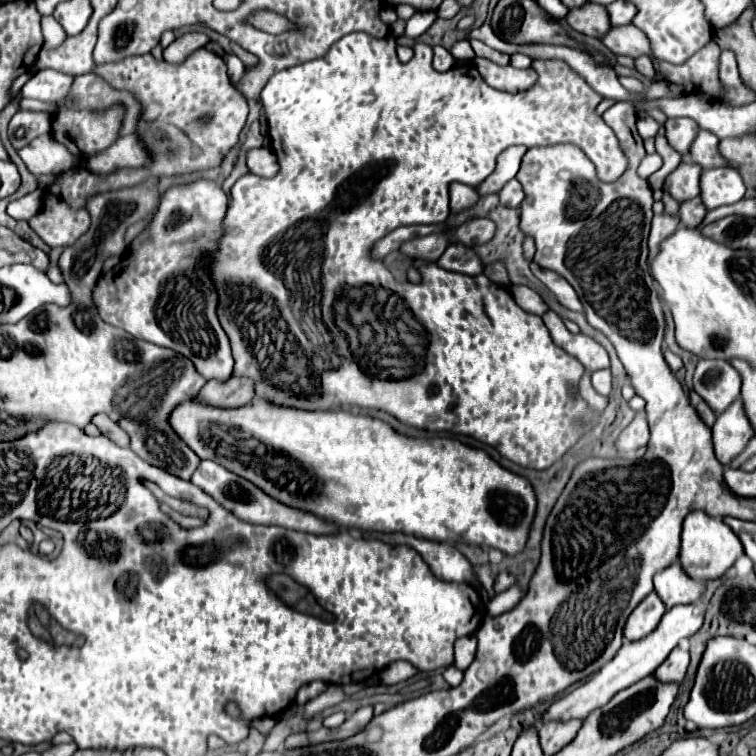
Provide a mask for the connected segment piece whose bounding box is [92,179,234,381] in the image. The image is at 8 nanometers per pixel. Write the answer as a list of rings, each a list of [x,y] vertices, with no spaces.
[[[198,179],[190,185],[168,189],[150,225],[138,237],[132,239],[120,263],[110,273],[102,273],[92,289],[92,301],[102,321],[114,327],[122,327],[124,331],[128,331],[138,339],[150,341],[160,347],[170,347],[188,357],[198,369],[198,373],[204,375],[206,379],[224,379],[224,381],[232,375],[234,359],[228,335],[224,333],[216,315],[218,291],[212,283],[212,277],[208,275],[210,263],[204,261],[208,261],[208,257],[212,257],[218,251],[222,237],[220,229],[226,209],[228,209],[226,195],[214,181]]]

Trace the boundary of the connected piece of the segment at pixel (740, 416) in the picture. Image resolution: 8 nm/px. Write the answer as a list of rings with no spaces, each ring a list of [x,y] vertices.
[[[738,399],[724,413],[718,415],[718,419],[712,427],[714,451],[716,451],[718,461],[726,467],[734,457],[738,457],[746,449],[752,435],[754,435],[754,431],[750,427],[746,413],[740,407],[740,399]]]

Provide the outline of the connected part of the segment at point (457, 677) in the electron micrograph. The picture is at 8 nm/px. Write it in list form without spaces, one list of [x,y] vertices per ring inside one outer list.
[[[450,665],[450,667],[446,667],[446,671],[442,673],[442,677],[444,677],[444,681],[446,681],[450,687],[456,687],[456,685],[462,681],[462,671],[456,669],[454,665]]]

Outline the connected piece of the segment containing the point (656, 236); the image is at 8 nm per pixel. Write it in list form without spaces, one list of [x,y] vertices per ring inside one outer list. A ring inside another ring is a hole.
[[[666,213],[662,215],[654,215],[654,221],[652,221],[652,231],[650,231],[650,239],[648,239],[648,247],[650,247],[650,259],[656,257],[658,249],[660,249],[660,243],[664,239],[668,239],[676,229],[678,229],[678,217],[670,217]]]

